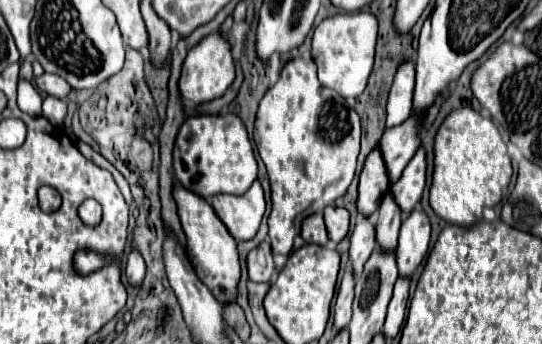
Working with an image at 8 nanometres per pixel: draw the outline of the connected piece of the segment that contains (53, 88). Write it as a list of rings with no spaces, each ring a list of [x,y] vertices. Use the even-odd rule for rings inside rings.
[[[45,73],[45,75],[37,77],[35,85],[39,91],[53,95],[53,97],[59,97],[59,99],[67,99],[67,95],[71,93],[69,83],[65,83],[65,79],[61,79],[59,75],[53,75],[53,73]]]

